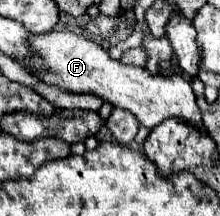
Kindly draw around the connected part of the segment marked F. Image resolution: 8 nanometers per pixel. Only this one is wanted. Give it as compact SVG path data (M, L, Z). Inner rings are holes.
M51 31L45 35L29 35L29 59L19 61L21 67L27 67L31 75L47 85L57 85L71 93L93 93L131 111L141 125L155 127L169 117L183 117L187 123L201 127L201 113L195 103L191 85L181 75L151 75L135 65L123 65L113 61L107 51L89 37L71 33L71 31Z

